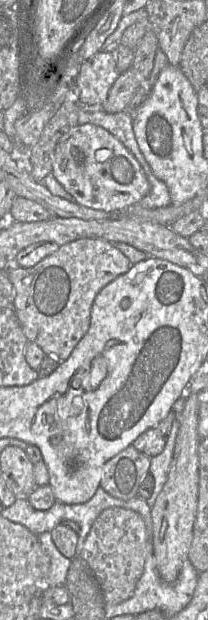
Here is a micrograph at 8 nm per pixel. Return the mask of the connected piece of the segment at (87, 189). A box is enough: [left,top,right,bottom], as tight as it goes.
[52,124,150,214]

